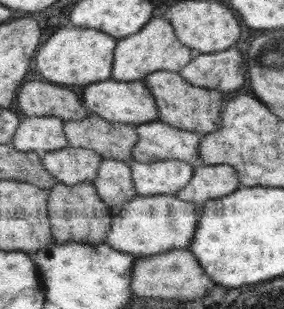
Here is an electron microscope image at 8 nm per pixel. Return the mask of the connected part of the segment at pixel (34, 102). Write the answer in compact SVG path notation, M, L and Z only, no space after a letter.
M24 82L20 89L18 107L28 117L60 117L80 121L87 114L87 108L72 90L51 82Z

